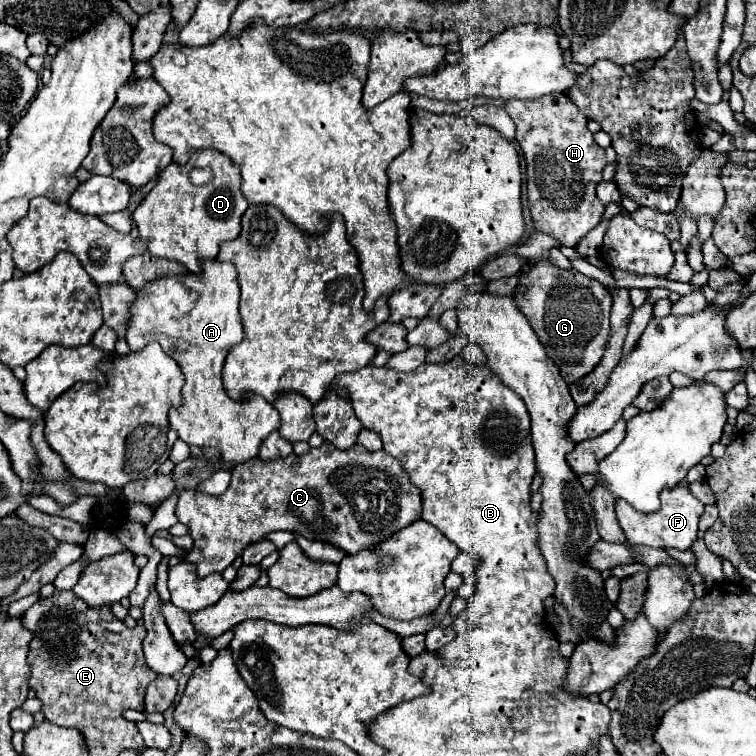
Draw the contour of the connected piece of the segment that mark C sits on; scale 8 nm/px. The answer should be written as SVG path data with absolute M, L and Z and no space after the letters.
M324 441L318 449L310 449L304 455L290 453L288 457L276 461L252 457L246 463L234 465L232 483L226 493L214 497L200 491L184 491L178 495L174 513L178 521L188 527L190 537L194 539L194 547L184 559L196 563L198 575L206 577L210 573L222 573L238 555L242 555L248 543L252 545L262 541L272 531L296 531L308 539L332 543L344 553L354 555L362 549L370 549L372 545L388 539L402 527L420 519L422 497L420 489L410 483L410 477L402 469L400 461L390 457L384 449L368 451L362 445L354 445L352 449L340 451Z

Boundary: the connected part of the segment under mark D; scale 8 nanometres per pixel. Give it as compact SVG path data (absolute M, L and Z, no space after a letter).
M206 151L206 159L196 153L186 165L170 163L160 175L154 189L142 199L132 219L140 231L140 239L148 241L148 251L156 257L180 261L190 273L200 273L202 259L214 259L218 255L220 243L236 239L240 233L240 217L248 207L240 191L240 169L232 165L230 157L222 155L222 183L192 185L188 179L190 169L204 167L214 161L214 153Z

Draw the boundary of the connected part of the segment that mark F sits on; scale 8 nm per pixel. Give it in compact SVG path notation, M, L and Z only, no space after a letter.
M676 485L670 489L660 491L662 507L654 513L640 513L632 505L628 505L624 499L616 499L616 515L620 521L620 527L630 543L648 545L648 547L676 547L676 549L690 549L692 543L698 537L698 519L704 511L704 503L698 501L686 485Z

